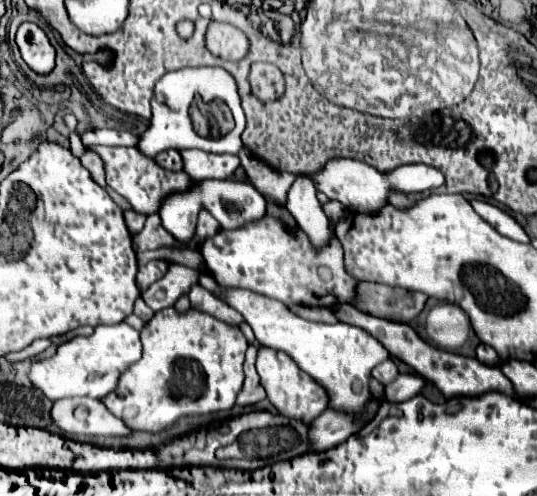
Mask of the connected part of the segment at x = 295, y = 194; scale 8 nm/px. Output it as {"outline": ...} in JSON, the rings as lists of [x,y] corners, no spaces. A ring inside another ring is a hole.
{"outline":[[[298,175],[286,196],[288,210],[294,214],[298,226],[312,238],[314,246],[326,244],[330,236],[328,216],[322,210],[322,204],[316,198],[316,188],[310,184],[312,180],[305,175]]]}

